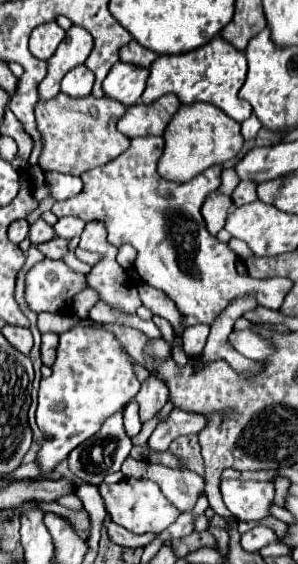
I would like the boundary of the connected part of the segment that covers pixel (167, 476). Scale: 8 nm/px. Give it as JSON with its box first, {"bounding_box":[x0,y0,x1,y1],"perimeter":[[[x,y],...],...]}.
{"bounding_box":[121,457,204,514],"perimeter":[[[128,457],[122,464],[121,472],[126,478],[152,480],[160,486],[162,494],[184,514],[192,512],[196,498],[204,492],[204,478],[188,468],[166,468],[166,466],[136,461]]]}

